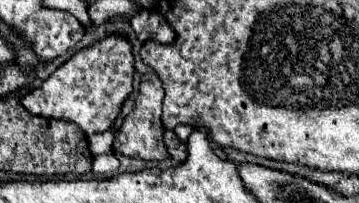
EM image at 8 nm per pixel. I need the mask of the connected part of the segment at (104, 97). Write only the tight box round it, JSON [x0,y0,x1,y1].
[21,35,133,135]

